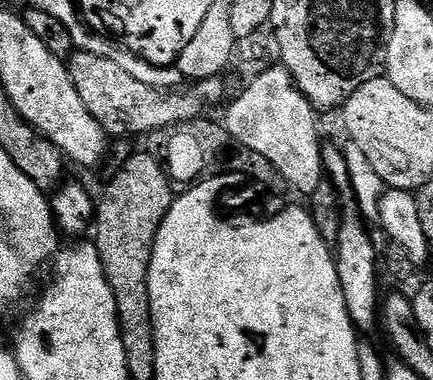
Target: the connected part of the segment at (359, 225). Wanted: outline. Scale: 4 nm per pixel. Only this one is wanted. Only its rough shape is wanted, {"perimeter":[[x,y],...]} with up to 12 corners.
{"perimeter":[[341,145],[322,147],[338,190],[344,304],[359,331],[380,318],[380,252],[366,235]]}

